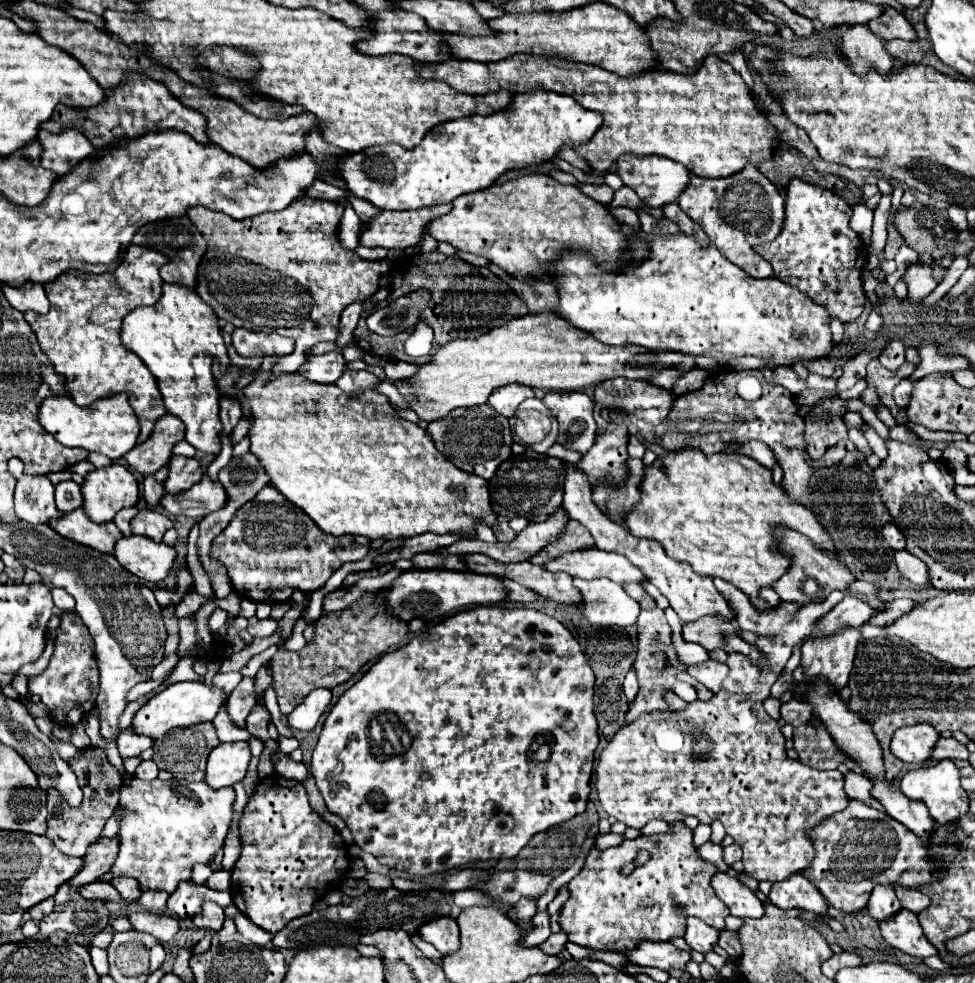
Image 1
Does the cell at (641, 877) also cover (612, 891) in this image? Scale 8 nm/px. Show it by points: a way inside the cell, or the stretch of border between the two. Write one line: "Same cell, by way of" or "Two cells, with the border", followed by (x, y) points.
Same cell, by way of (634, 879)

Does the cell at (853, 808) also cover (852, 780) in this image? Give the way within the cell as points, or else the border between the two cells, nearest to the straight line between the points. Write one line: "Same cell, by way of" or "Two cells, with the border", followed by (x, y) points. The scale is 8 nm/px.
Two cells, with the border (850, 800), (854, 799), (856, 801), (860, 801), (866, 804), (866, 806), (878, 809), (879, 811), (885, 811)

